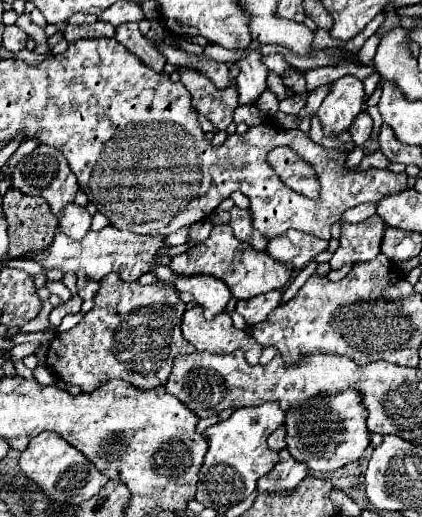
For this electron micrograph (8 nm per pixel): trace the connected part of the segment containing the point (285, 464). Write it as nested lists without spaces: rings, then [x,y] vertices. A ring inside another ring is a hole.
[[[283,449],[279,453],[277,465],[273,467],[273,473],[261,477],[261,481],[257,483],[257,491],[259,493],[291,491],[305,479],[307,473],[309,473],[307,465],[299,465],[299,461],[295,461],[291,457],[291,453],[287,449]]]

